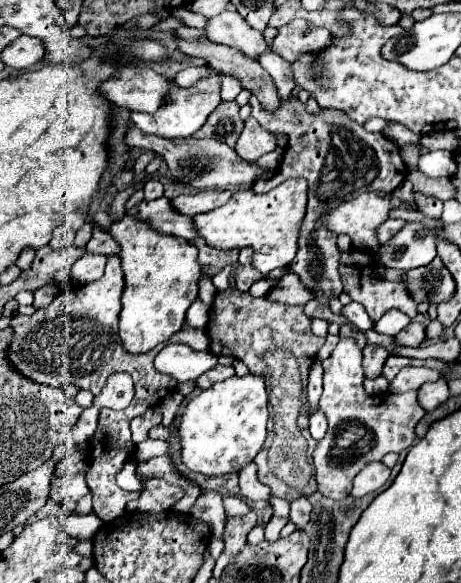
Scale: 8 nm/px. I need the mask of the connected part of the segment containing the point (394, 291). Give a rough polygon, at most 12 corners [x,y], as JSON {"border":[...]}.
{"border":[[342,251],[344,293],[376,323],[386,311],[418,315],[404,283],[374,279],[376,259]]}

